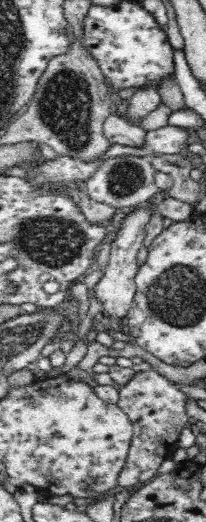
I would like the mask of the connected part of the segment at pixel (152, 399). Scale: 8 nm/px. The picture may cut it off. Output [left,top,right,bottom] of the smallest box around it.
[116,370,188,486]

